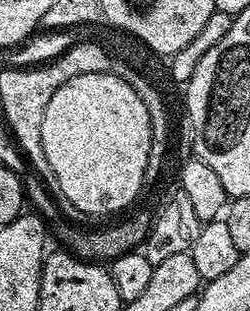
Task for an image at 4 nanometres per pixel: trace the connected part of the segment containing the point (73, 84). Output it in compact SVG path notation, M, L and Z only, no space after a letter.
M114 71L105 73L80 74L65 82L53 98L49 98L49 104L45 109L45 118L41 118L41 146L45 150L45 158L49 158L49 166L55 175L54 183L59 184L58 195L68 200L79 212L119 212L126 204L131 204L139 196L143 184L147 180L147 163L151 153L151 123L149 122L149 110L145 110L145 102L137 98L137 90L125 82L122 75Z

